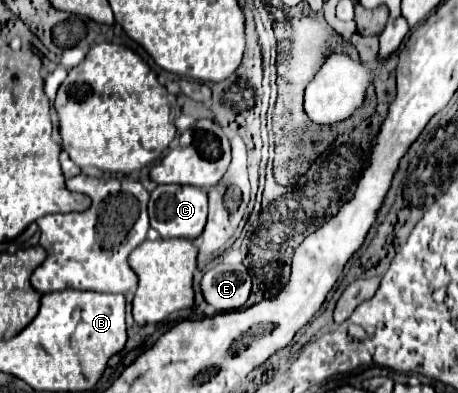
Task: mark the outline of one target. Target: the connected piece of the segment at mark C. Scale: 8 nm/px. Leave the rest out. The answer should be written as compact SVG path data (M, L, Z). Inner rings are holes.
M156 186L154 192L150 194L150 204L148 204L148 214L150 214L150 226L158 230L160 238L188 238L194 240L200 236L206 224L206 214L208 214L208 200L206 192L194 186Z

